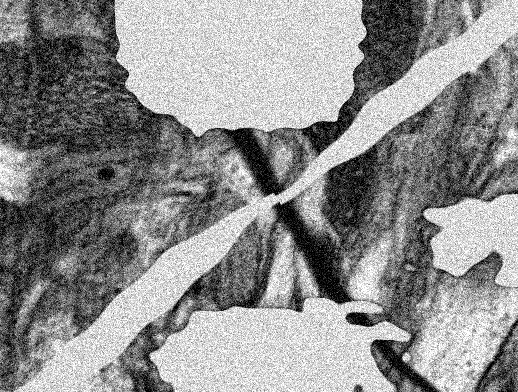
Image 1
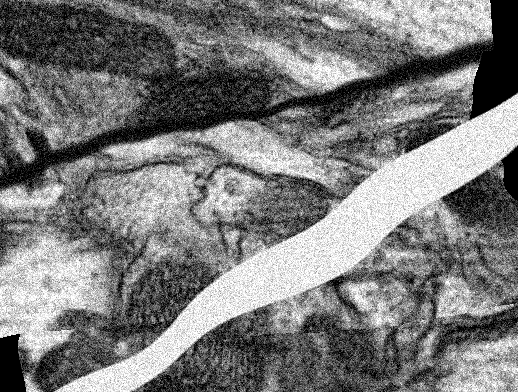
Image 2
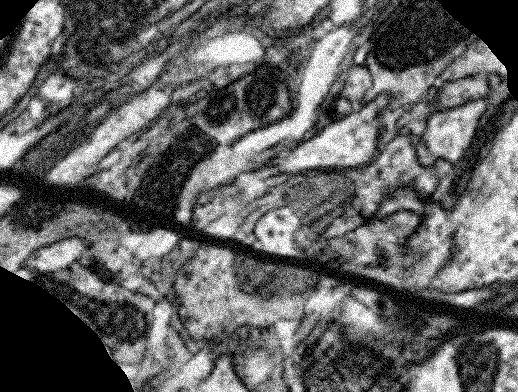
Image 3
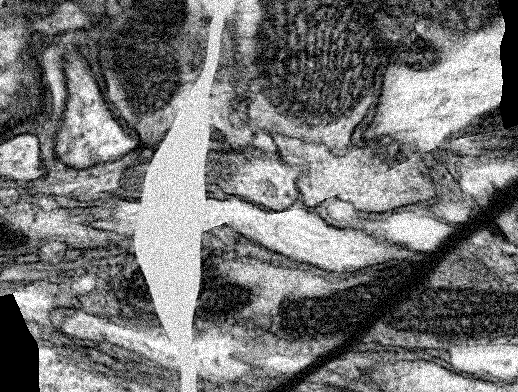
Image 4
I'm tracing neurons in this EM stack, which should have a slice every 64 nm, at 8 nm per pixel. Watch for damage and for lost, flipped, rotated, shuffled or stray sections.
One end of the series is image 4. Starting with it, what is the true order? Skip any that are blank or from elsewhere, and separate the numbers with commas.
4, 2, 1, 3

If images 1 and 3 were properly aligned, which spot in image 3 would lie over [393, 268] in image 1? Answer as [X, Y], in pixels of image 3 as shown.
[182, 45]

